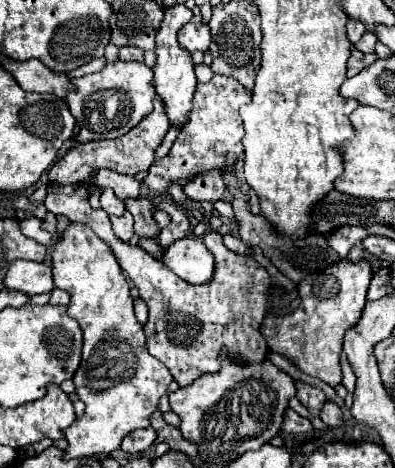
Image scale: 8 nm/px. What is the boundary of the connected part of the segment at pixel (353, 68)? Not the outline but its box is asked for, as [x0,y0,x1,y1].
[346,48,376,78]

